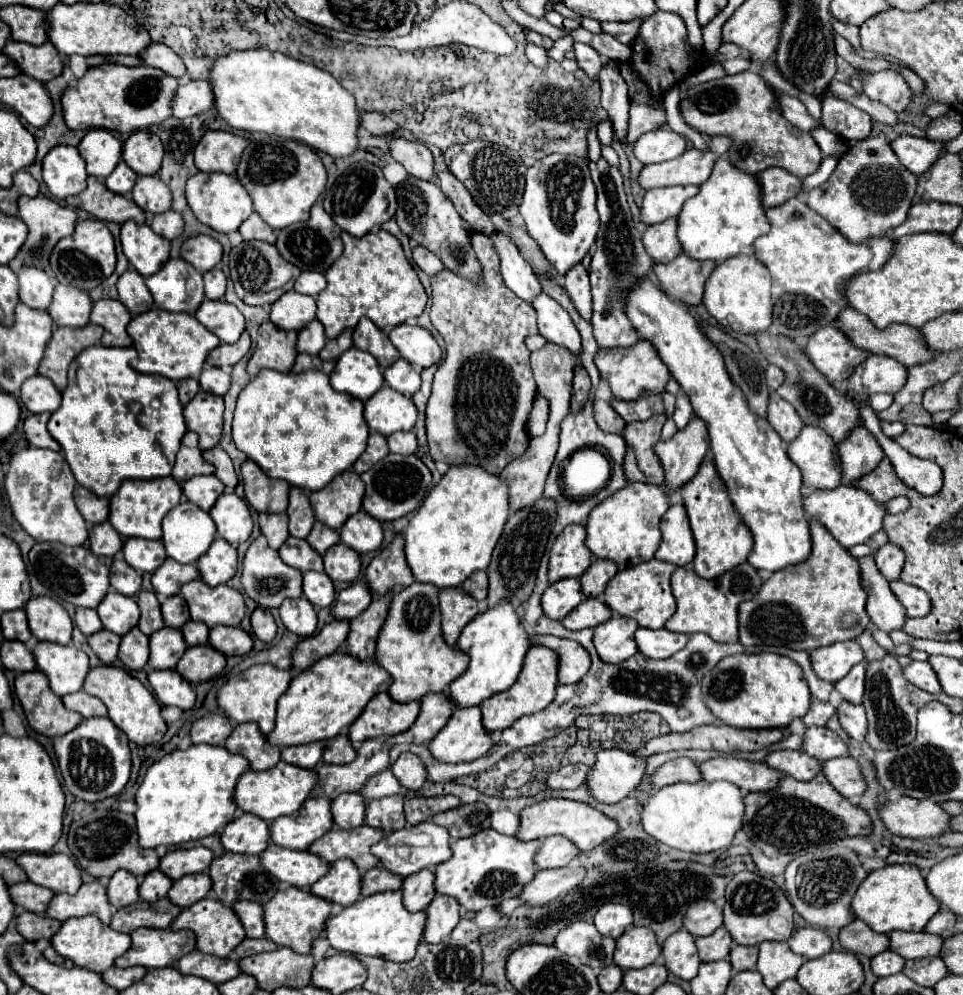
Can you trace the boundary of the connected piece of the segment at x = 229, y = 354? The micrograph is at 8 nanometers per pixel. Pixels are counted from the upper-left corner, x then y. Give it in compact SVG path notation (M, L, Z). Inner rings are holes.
M243 331L239 341L233 345L219 345L207 355L207 363L213 367L223 367L223 365L235 365L239 359L243 359L249 353L251 339L249 333Z

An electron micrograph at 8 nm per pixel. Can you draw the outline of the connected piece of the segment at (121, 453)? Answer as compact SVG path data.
M87 347L71 363L69 383L61 393L61 407L53 411L49 419L49 433L61 445L77 483L99 497L115 495L125 479L169 477L179 451L179 441L187 431L175 383L163 375L137 373L129 365L133 357L133 347Z

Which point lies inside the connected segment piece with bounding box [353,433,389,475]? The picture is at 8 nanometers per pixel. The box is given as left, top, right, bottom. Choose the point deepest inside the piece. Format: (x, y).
(376, 449)

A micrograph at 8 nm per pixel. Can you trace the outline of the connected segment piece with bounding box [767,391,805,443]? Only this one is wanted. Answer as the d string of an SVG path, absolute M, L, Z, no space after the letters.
M775 391L771 393L771 399L769 399L769 423L773 425L773 429L779 433L779 437L785 441L785 443L791 443L795 441L795 437L801 433L803 429L803 419L795 413L793 405L783 401Z

